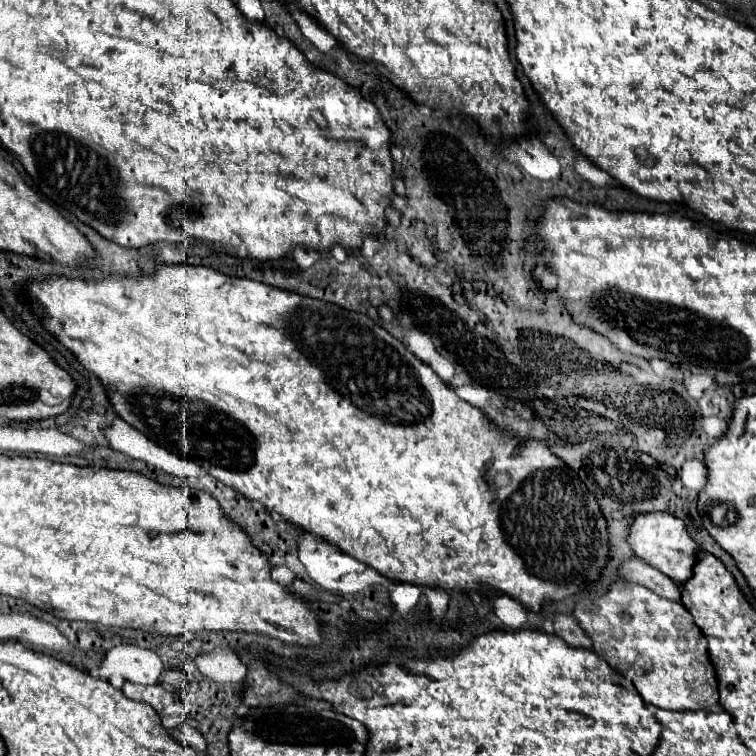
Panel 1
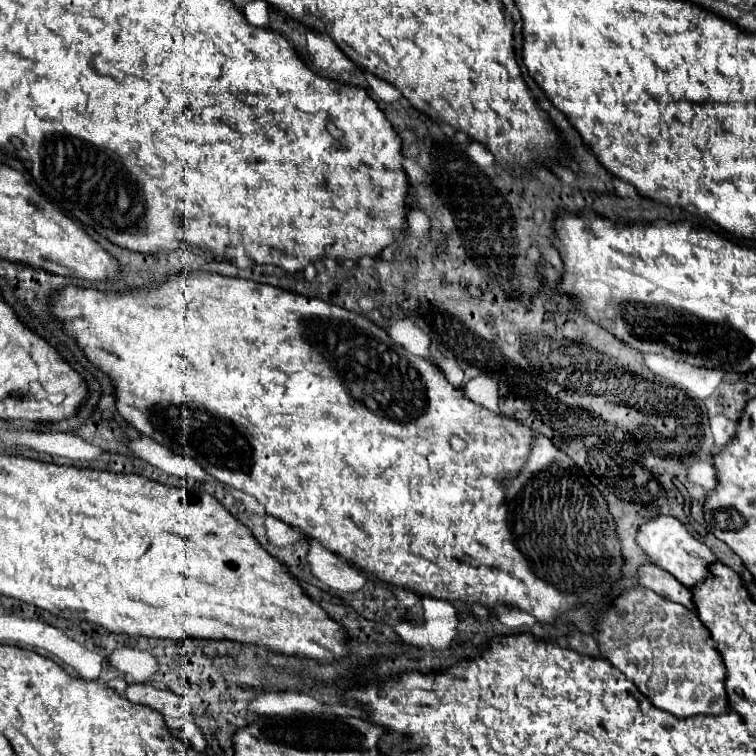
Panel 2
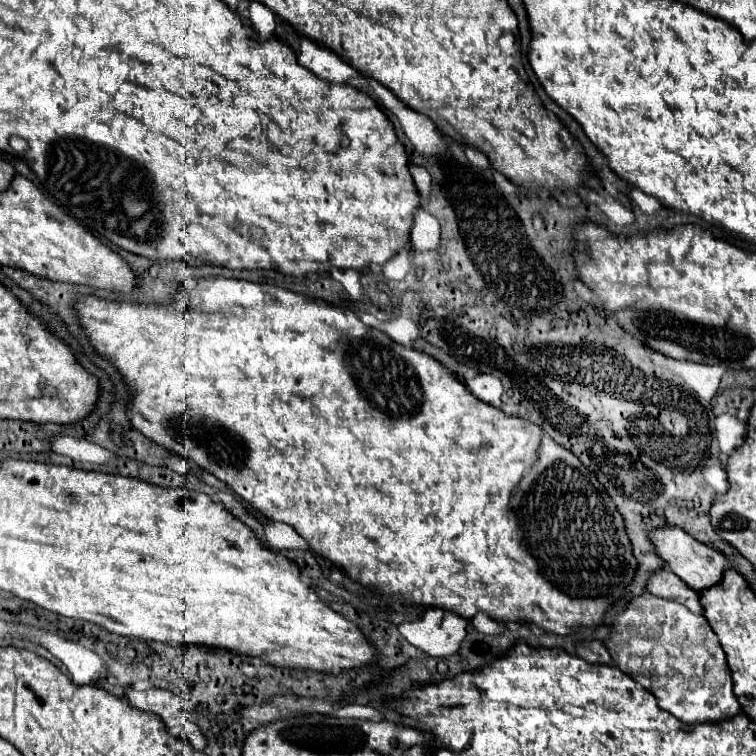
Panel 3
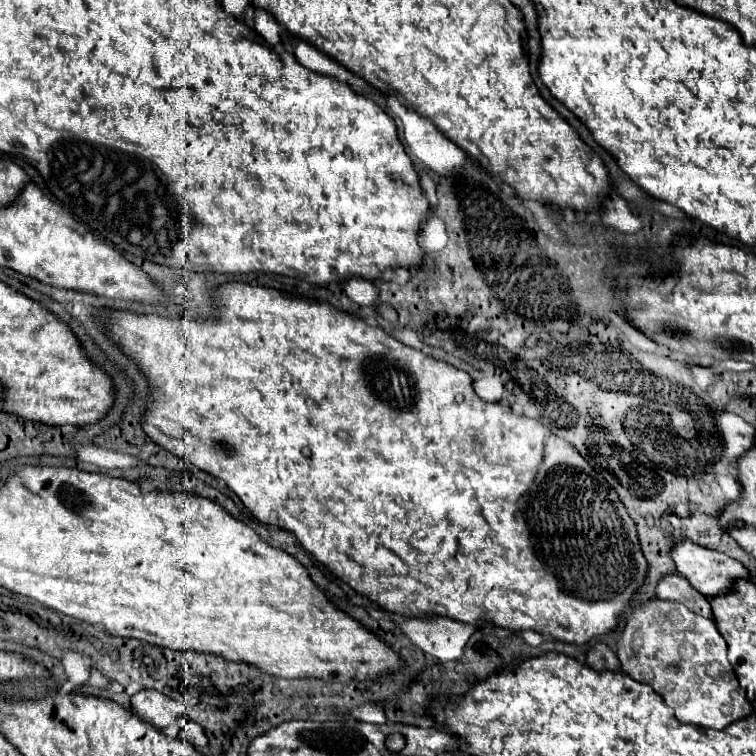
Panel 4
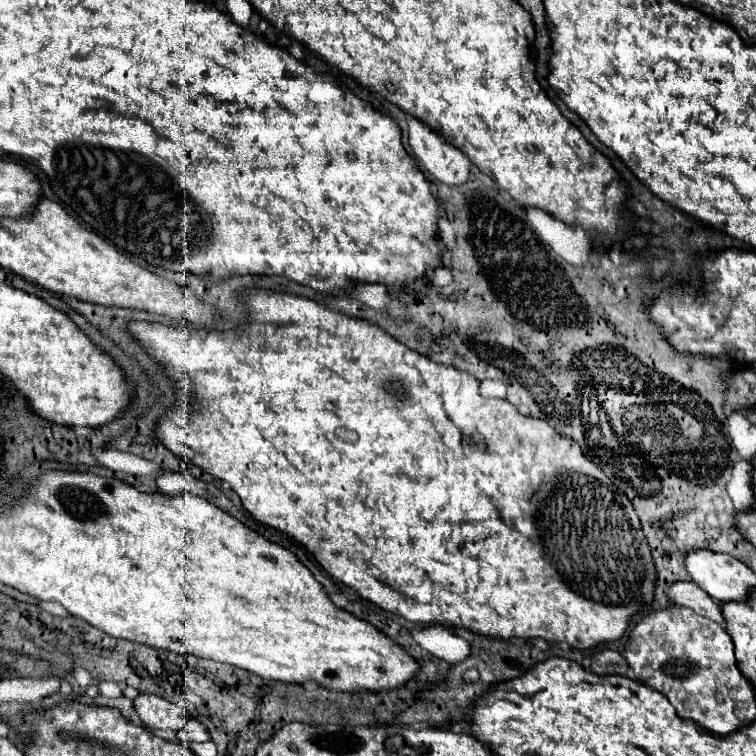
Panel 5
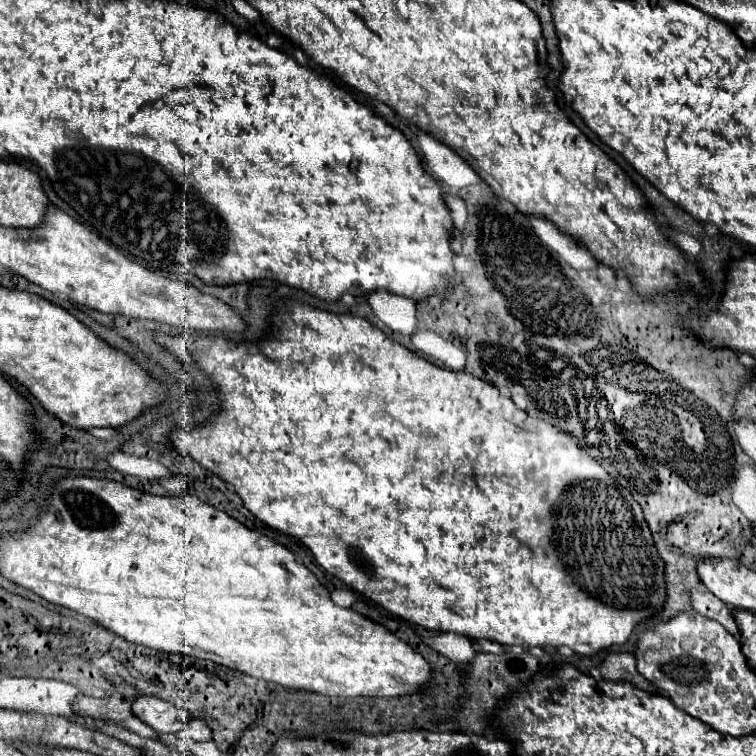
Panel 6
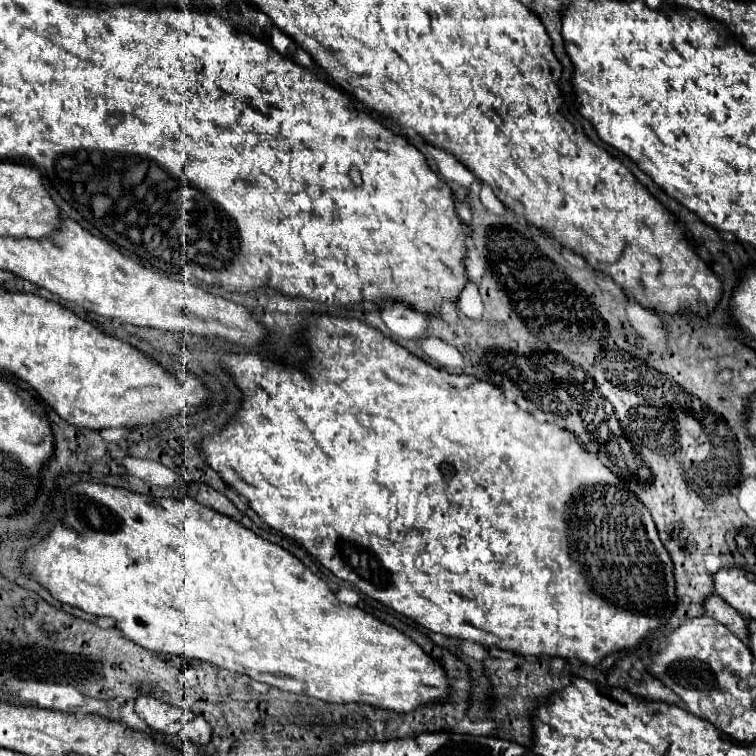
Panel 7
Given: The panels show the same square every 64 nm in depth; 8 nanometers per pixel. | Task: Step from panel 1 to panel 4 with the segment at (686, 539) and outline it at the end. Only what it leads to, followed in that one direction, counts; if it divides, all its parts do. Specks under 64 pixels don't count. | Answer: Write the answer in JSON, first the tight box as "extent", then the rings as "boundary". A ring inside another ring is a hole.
{"extent":[672,540,750,598],"boundary":[[[688,540],[674,546],[672,556],[674,556],[676,570],[680,572],[680,576],[684,576],[698,592],[702,592],[708,598],[714,598],[714,596],[720,596],[720,594],[730,594],[736,580],[750,580],[750,572],[738,560],[732,560],[730,556],[726,556],[718,550],[698,546],[698,544],[688,542]]]}

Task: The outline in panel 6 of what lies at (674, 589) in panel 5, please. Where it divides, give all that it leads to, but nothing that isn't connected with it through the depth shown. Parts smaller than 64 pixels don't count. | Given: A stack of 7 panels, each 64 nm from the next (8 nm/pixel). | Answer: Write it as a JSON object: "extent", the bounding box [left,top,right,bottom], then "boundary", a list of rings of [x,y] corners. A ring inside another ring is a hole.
{"extent":[692,590,740,638],"boundary":[[[692,590],[692,604],[694,604],[694,610],[698,614],[720,622],[728,632],[732,632],[732,636],[736,636],[736,638],[740,636],[740,628],[736,628],[732,608],[728,608],[728,604],[724,604],[720,598],[712,596],[712,592]]]}

